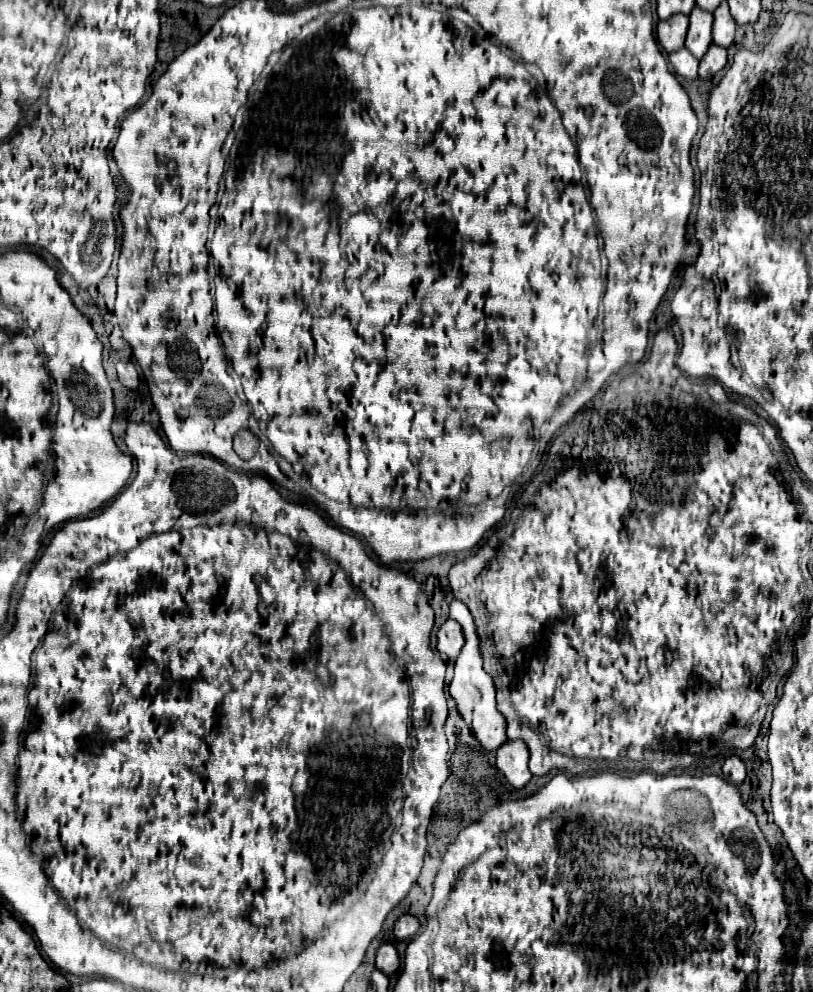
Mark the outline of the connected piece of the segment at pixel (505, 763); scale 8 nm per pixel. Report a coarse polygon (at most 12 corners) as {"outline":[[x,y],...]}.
{"outline":[[522,740],[496,750],[496,768],[514,788],[532,778],[530,752]]}

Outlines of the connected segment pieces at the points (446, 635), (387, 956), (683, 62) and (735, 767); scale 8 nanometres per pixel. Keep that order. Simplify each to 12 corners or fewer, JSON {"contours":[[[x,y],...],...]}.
{"contours":[[[452,618],[438,630],[438,652],[456,660],[464,634]],[[384,942],[376,952],[376,968],[388,976],[400,968],[394,944]],[[686,48],[672,52],[674,70],[682,78],[698,78],[698,62]],[[730,756],[722,764],[728,782],[740,784],[746,766],[738,756]]]}

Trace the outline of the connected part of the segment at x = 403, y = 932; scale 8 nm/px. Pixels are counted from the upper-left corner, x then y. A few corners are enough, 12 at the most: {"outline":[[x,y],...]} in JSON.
{"outline":[[404,914],[394,924],[396,940],[410,940],[420,920]]}

